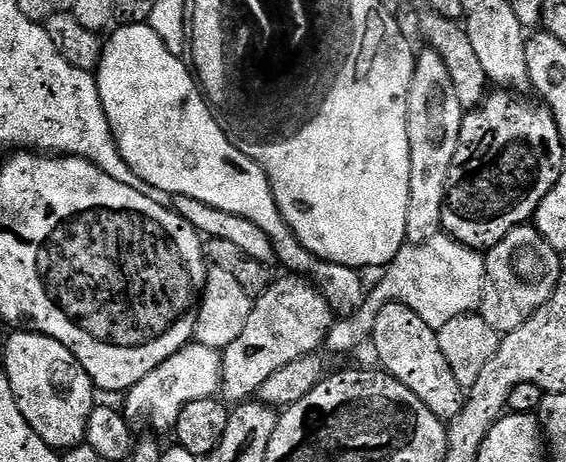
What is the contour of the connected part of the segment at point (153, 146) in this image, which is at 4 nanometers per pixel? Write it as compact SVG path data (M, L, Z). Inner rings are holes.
M127 23L118 26L118 28L118 31L109 39L108 37L106 38L106 41L102 46L100 65L95 72L95 78L97 81L97 88L100 91L100 99L103 101L104 113L108 119L108 125L110 129L112 129L113 139L116 141L117 148L119 149L120 155L123 157L123 161L127 161L129 171L139 173L139 177L143 177L143 181L147 181L147 185L151 185L155 189L162 189L162 191L167 192L170 197L174 195L191 197L194 198L195 201L204 203L204 205L214 207L217 210L222 210L223 213L234 214L235 217L245 218L261 231L262 236L264 236L266 240L269 238L270 241L273 242L273 247L277 250L277 255L281 258L282 265L286 267L284 269L286 272L302 277L308 277L314 284L323 285L325 299L333 306L333 310L338 316L348 317L352 315L354 311L358 311L367 294L367 287L364 287L364 285L361 284L361 279L357 276L360 274L358 274L354 268L344 267L338 263L327 263L325 260L317 258L316 255L311 254L310 251L295 237L295 233L287 225L283 213L279 213L279 205L275 201L273 190L269 184L269 178L265 175L265 170L263 170L251 157L244 155L238 147L233 146L233 142L225 135L225 130L222 129L220 123L218 123L215 118L214 108L211 109L208 107L210 104L207 102L206 96L203 94L195 78L194 72L191 70L190 64L186 62L182 56L172 55L167 49L167 45L163 45L163 41L159 41L159 33L155 33L155 29L151 29L148 23Z

